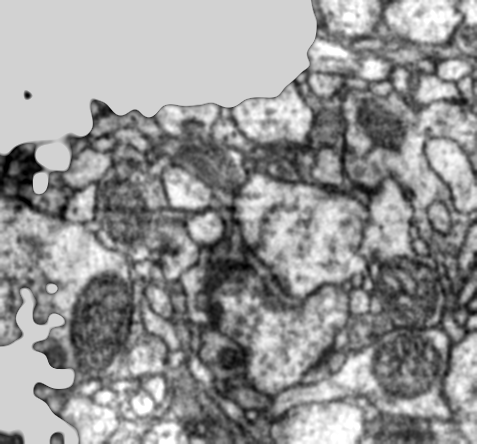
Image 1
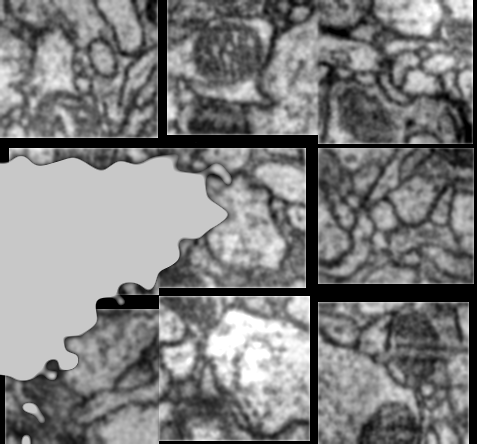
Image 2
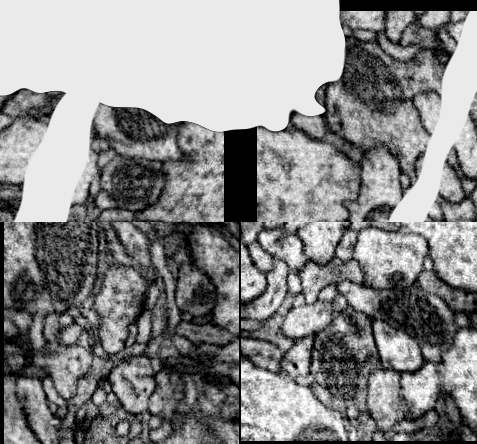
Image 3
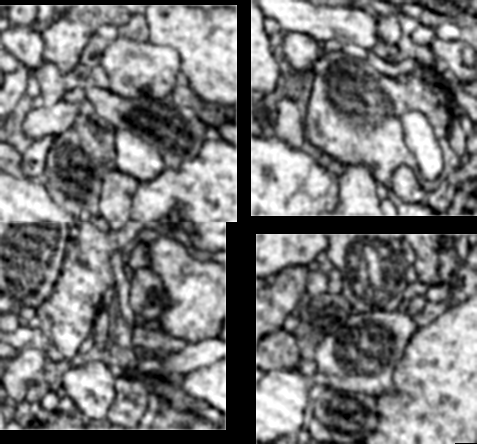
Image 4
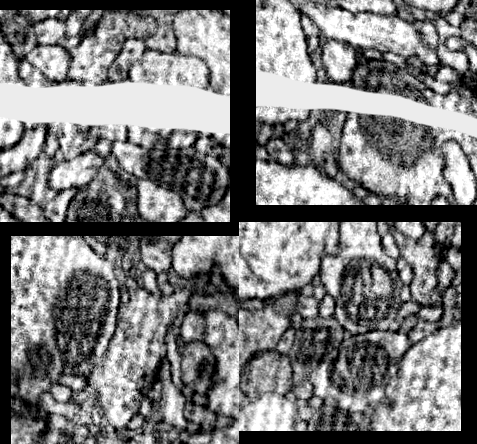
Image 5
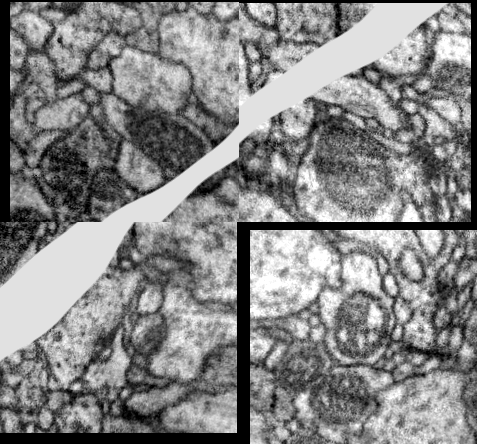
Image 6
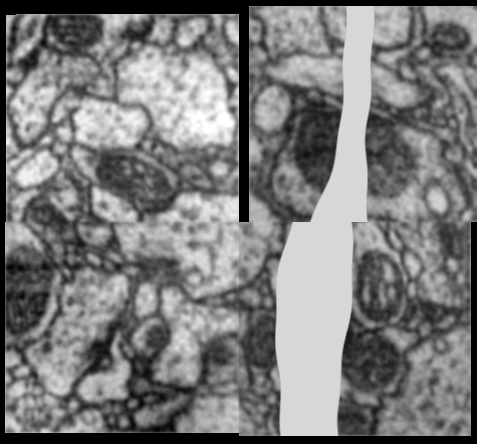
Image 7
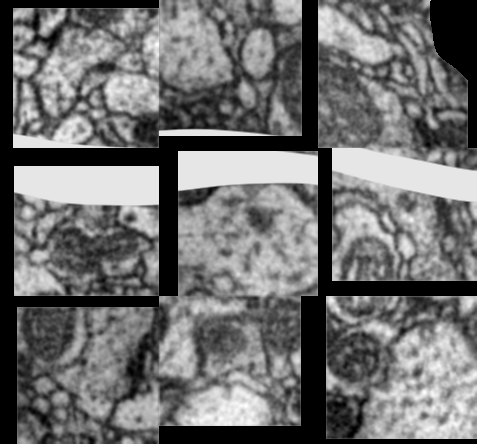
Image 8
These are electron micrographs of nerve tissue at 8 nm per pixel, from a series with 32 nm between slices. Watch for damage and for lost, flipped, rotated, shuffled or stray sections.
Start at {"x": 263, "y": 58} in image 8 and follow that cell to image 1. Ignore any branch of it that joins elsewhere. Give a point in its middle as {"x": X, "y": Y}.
{"x": 325, "y": 86}

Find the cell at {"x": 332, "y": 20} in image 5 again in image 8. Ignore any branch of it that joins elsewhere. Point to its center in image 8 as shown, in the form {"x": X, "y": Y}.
{"x": 326, "y": 25}

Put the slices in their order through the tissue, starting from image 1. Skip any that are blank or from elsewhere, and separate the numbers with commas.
1, 2, 3, 4, 5, 6, 7, 8

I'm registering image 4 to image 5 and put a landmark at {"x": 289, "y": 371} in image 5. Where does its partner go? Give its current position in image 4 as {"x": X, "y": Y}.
{"x": 296, "y": 348}

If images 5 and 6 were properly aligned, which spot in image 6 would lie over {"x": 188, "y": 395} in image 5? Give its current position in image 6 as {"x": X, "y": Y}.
{"x": 134, "y": 358}

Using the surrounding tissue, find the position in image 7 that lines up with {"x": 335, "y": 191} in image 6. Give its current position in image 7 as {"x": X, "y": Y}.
{"x": 317, "y": 173}

